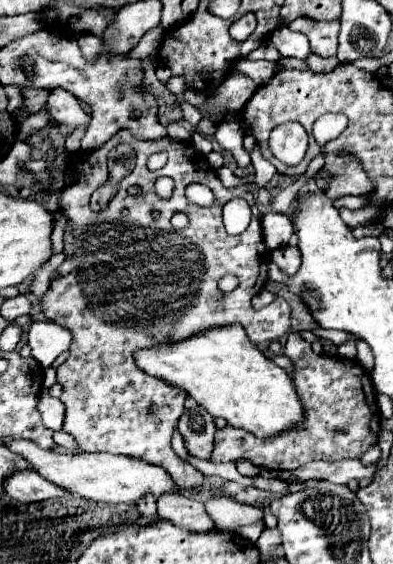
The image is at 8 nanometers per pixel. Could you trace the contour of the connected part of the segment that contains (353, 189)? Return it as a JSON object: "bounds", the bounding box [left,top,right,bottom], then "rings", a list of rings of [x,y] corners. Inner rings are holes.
{"bounds":[324,151,374,199],"rings":[[[346,151],[326,153],[324,169],[330,169],[330,173],[334,173],[334,181],[330,181],[330,189],[326,191],[326,195],[332,199],[346,195],[368,195],[374,191],[374,183],[366,175],[362,163]]]}

